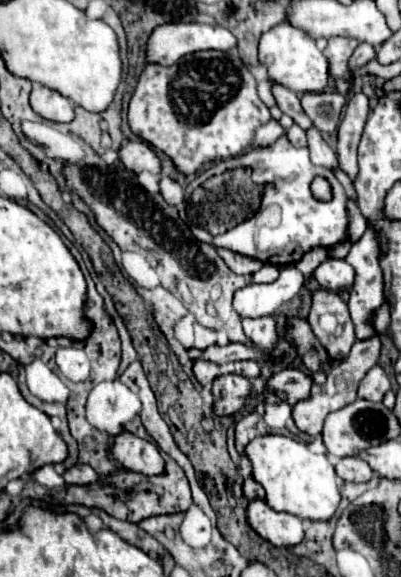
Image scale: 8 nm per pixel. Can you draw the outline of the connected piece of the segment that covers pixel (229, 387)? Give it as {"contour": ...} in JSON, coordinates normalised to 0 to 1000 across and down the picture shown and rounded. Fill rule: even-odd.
{"contour":[[[554,648],[529,666],[534,686],[534,714],[544,721],[579,721],[608,704],[608,690],[618,686],[623,666],[613,655],[594,648]]]}

